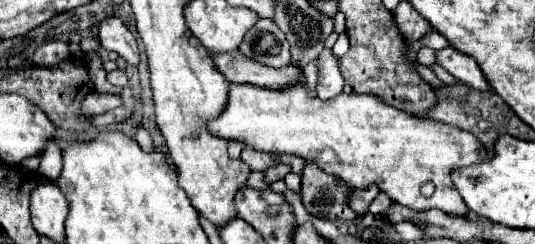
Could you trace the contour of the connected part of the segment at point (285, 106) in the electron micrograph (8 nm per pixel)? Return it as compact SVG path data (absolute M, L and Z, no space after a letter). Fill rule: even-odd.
M231 83L229 103L221 117L209 123L209 131L225 139L245 141L257 151L303 157L305 161L317 163L323 171L351 183L355 189L377 185L393 203L413 211L435 207L459 217L465 217L469 209L451 183L451 171L483 163L483 159L489 157L489 151L475 135L447 123L407 115L379 103L373 95L341 93L331 101L309 99L303 83L283 91ZM427 181L435 185L431 197L421 193Z

